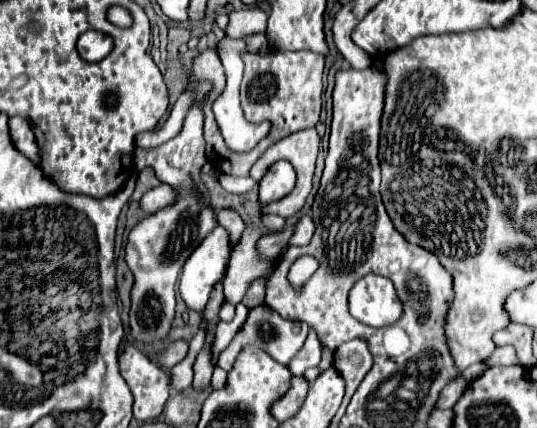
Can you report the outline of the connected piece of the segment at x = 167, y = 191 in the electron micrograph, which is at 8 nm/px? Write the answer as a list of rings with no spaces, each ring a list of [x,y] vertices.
[[[159,185],[159,187],[147,191],[147,193],[141,197],[139,207],[141,207],[141,211],[145,211],[145,213],[153,213],[153,211],[169,205],[173,199],[175,199],[173,189],[171,189],[169,185]]]

